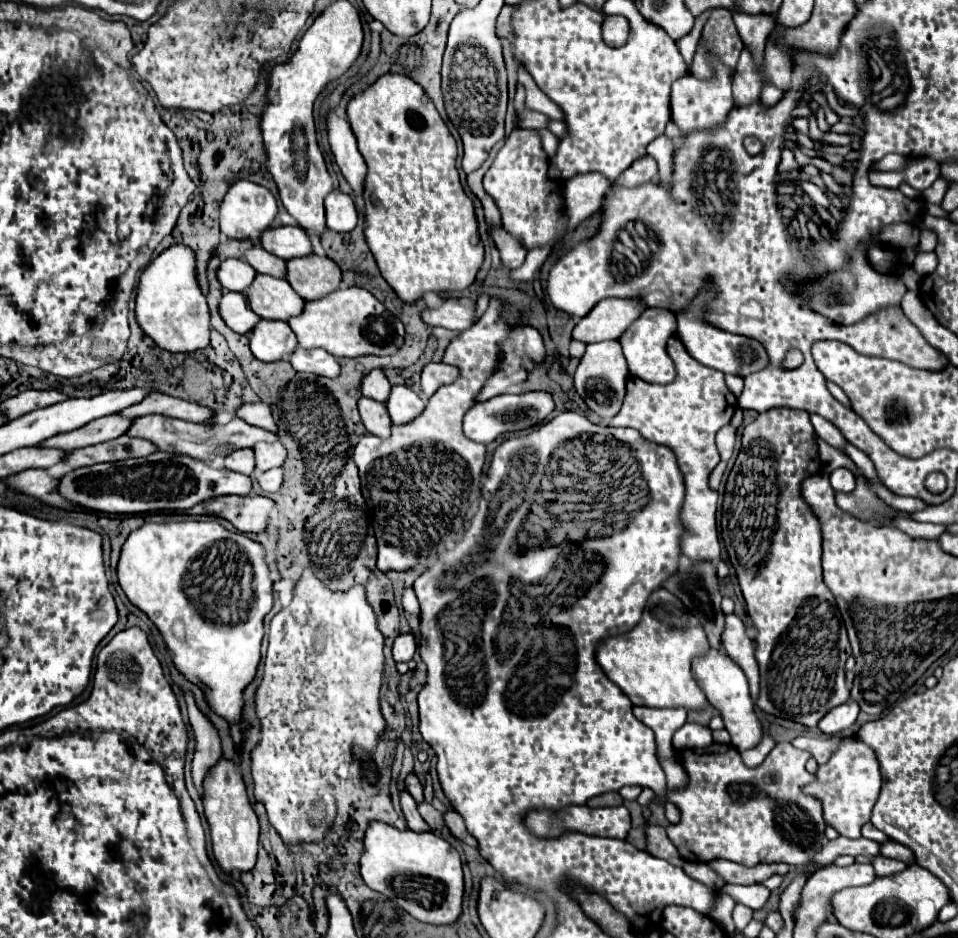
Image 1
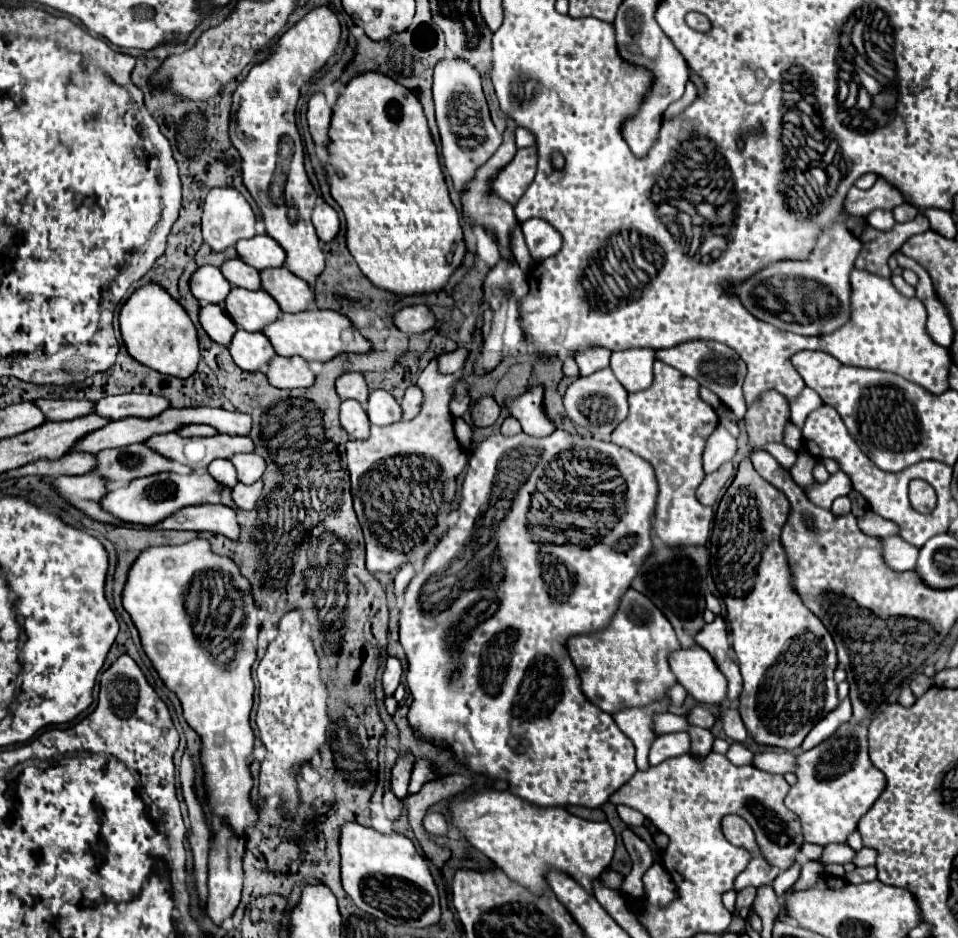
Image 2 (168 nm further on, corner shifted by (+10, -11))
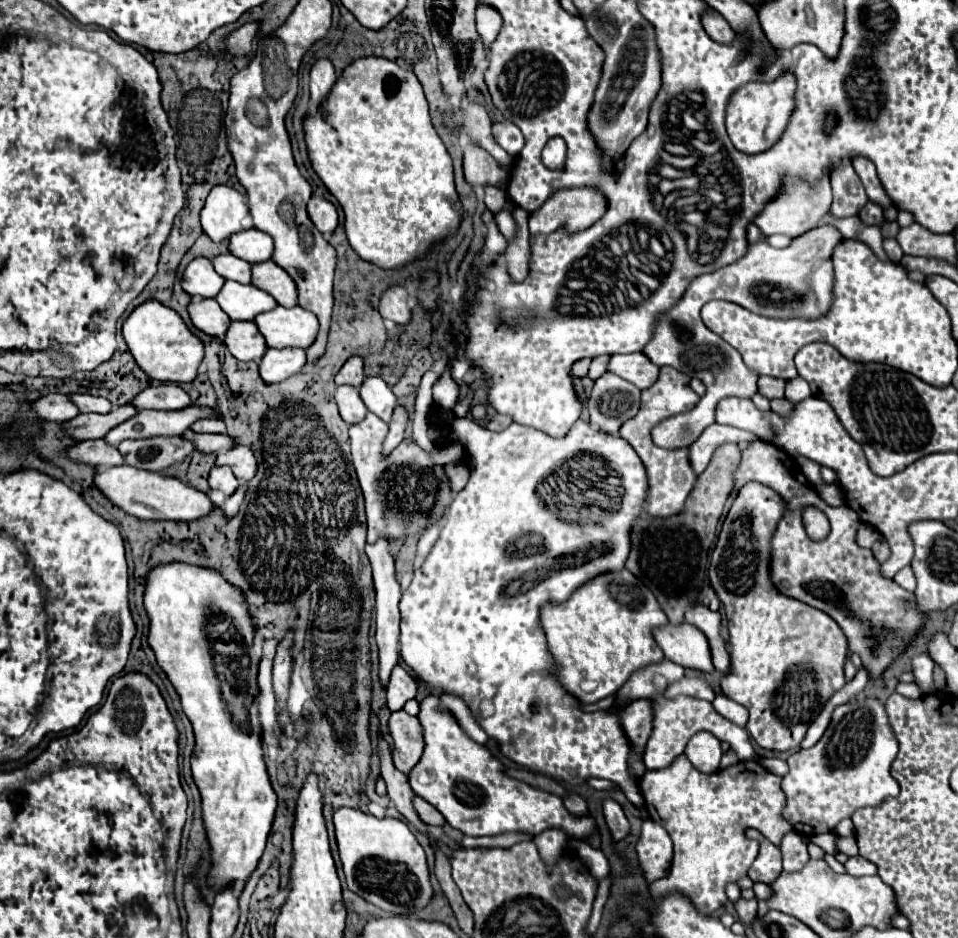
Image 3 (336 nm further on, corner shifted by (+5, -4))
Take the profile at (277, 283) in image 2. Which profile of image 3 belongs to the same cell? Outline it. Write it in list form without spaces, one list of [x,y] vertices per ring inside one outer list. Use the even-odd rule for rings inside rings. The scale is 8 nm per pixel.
[[[273,261],[251,265],[251,283],[269,293],[279,305],[295,307],[297,305],[297,287],[293,279]]]

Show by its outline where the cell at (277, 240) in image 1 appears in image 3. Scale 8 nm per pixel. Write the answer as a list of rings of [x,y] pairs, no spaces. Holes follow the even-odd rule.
[[[245,229],[231,235],[229,253],[245,259],[247,263],[261,263],[271,259],[273,239],[259,229]]]

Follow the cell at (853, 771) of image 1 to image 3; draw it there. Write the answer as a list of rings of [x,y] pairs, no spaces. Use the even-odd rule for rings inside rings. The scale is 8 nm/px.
[[[867,697],[867,699],[855,699],[849,705],[839,705],[833,711],[831,723],[825,735],[821,737],[821,741],[811,749],[799,749],[787,759],[789,773],[781,781],[781,789],[787,797],[783,819],[789,821],[797,833],[805,837],[813,837],[817,833],[833,831],[841,819],[851,817],[853,811],[859,807],[879,805],[887,795],[897,797],[899,785],[889,773],[895,755],[897,755],[897,741],[895,735],[891,733],[891,725],[887,721],[887,711],[883,701],[875,697]]]

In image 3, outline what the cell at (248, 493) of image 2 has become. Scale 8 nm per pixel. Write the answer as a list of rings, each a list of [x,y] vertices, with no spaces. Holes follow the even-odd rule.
[[[241,485],[241,487],[239,487],[223,505],[221,505],[221,511],[225,513],[227,519],[231,519],[231,517],[237,515],[237,511],[239,511],[243,499],[245,499],[245,485]]]

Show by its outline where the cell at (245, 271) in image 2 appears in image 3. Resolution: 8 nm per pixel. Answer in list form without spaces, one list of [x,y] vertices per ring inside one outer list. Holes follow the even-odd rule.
[[[225,253],[225,255],[213,257],[211,263],[223,279],[233,279],[237,283],[251,283],[251,265],[247,261],[231,253]]]

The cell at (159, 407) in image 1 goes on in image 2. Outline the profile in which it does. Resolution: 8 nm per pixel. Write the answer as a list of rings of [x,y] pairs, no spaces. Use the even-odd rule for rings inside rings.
[[[186,424],[184,428],[178,428],[178,436],[214,436],[214,434],[216,430],[204,424]]]

